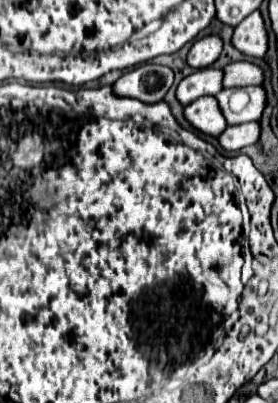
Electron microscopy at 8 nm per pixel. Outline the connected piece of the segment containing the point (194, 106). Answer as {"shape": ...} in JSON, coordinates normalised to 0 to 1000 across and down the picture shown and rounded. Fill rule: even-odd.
{"shape":[[[719,241],[662,266],[669,300],[719,330],[784,340],[813,320],[813,295],[791,280],[777,241]]]}

